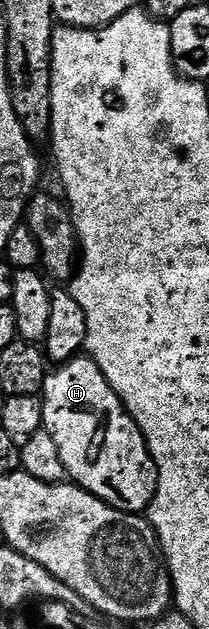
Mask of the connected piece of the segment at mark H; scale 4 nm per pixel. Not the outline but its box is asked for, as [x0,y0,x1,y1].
[42,356,158,515]

